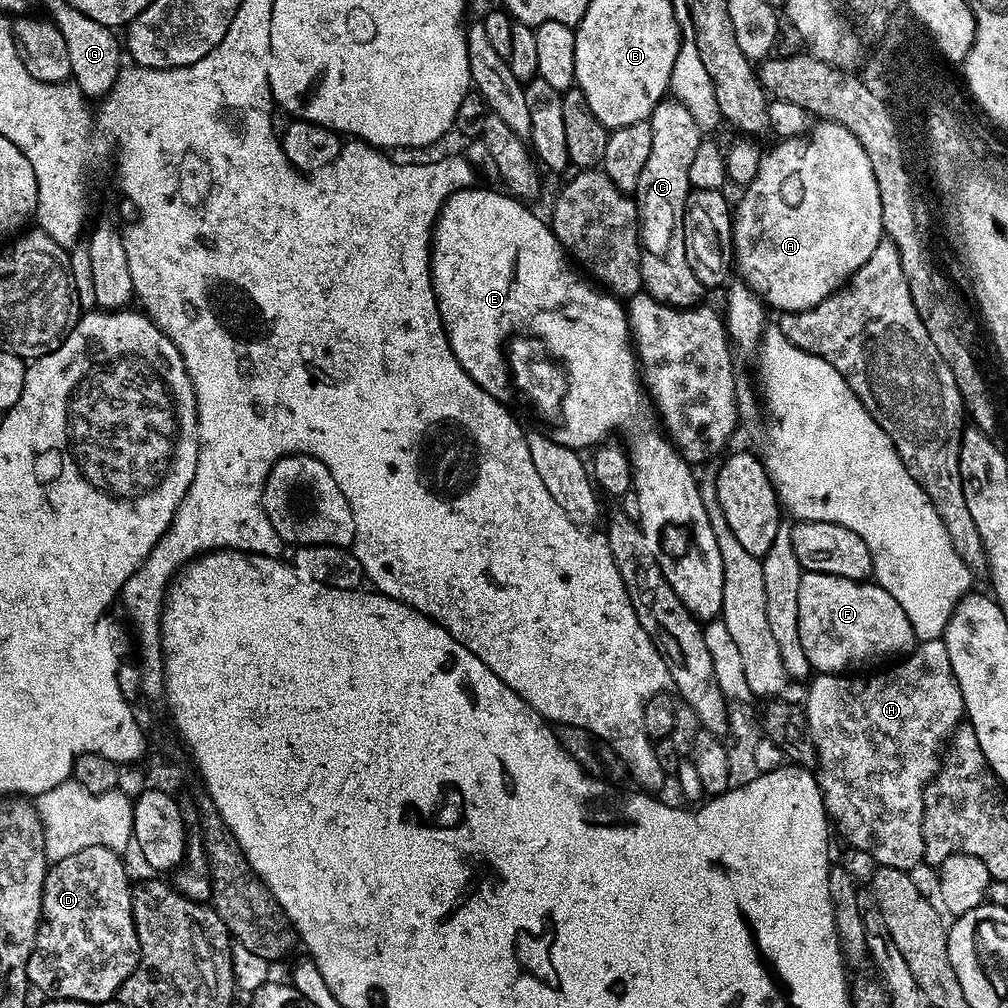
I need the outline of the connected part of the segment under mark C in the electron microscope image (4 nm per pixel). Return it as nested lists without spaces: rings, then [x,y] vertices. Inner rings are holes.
[[[665,98],[657,104],[652,115],[647,119],[652,131],[650,155],[642,174],[638,174],[638,186],[634,193],[636,216],[640,220],[640,269],[642,270],[642,288],[655,300],[670,304],[673,308],[690,308],[701,303],[700,295],[706,292],[704,285],[698,282],[690,262],[686,258],[686,238],[684,237],[684,204],[692,188],[690,166],[694,163],[694,154],[702,139],[702,130],[690,118],[690,112],[674,98]]]

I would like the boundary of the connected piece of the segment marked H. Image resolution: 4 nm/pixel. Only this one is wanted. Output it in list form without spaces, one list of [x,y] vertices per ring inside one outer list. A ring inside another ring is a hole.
[[[943,639],[917,643],[896,663],[900,662],[877,676],[835,672],[813,675],[807,685],[806,715],[808,735],[818,761],[818,788],[824,795],[831,823],[833,820],[844,831],[845,838],[858,851],[877,860],[879,867],[909,873],[914,866],[924,863],[924,791],[940,771],[946,741],[960,727],[966,713]]]

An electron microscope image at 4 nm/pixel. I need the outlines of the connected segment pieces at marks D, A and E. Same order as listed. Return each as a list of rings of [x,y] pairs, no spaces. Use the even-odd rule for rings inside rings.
[[[86,846],[86,850],[78,850],[78,854],[70,854],[49,867],[42,890],[38,934],[26,966],[29,985],[35,991],[37,988],[44,998],[77,1000],[90,1006],[104,1004],[119,993],[122,982],[138,966],[140,943],[132,913],[133,885],[128,884],[128,872],[120,856],[114,848]]]
[[[822,120],[811,125],[806,138],[784,138],[772,149],[765,151],[760,157],[757,173],[747,187],[740,192],[740,201],[735,201],[732,218],[732,254],[735,271],[740,271],[739,279],[744,282],[756,296],[763,301],[769,309],[777,308],[777,313],[805,312],[818,306],[828,296],[832,296],[839,288],[852,279],[853,274],[863,266],[874,254],[874,250],[885,239],[882,226],[882,200],[878,198],[878,184],[874,178],[874,168],[862,150],[862,144],[844,126],[835,124],[832,120]]]
[[[473,186],[453,192],[451,198],[442,206],[440,216],[436,219],[436,226],[432,230],[432,289],[436,295],[438,314],[444,323],[444,332],[448,335],[448,345],[452,347],[454,358],[458,358],[462,370],[466,370],[466,374],[470,374],[470,378],[474,378],[474,382],[478,382],[478,386],[482,386],[482,390],[486,390],[486,394],[490,394],[495,400],[504,402],[507,401],[508,390],[510,391],[506,345],[517,334],[524,338],[531,338],[536,342],[541,340],[548,347],[547,355],[563,369],[564,375],[567,376],[567,392],[562,405],[564,421],[561,422],[560,429],[554,432],[554,439],[564,447],[583,450],[582,448],[590,447],[589,449],[591,449],[593,446],[605,443],[611,437],[608,436],[611,432],[624,432],[625,441],[623,440],[623,443],[626,445],[628,459],[632,461],[632,490],[638,494],[641,515],[638,523],[642,534],[646,534],[646,543],[650,545],[650,550],[656,556],[658,566],[662,566],[662,574],[666,574],[666,582],[670,582],[670,590],[674,590],[674,594],[678,594],[678,598],[682,598],[682,606],[686,606],[686,610],[690,610],[693,616],[701,622],[711,622],[717,619],[722,610],[722,554],[718,554],[718,538],[714,538],[714,530],[710,526],[710,518],[706,514],[706,506],[702,502],[698,476],[692,473],[695,472],[693,465],[687,464],[680,457],[680,453],[676,451],[671,440],[667,439],[665,433],[658,427],[658,417],[642,387],[642,377],[638,371],[632,333],[628,331],[628,313],[625,305],[617,297],[605,294],[599,287],[593,286],[587,279],[584,279],[585,281],[579,280],[572,273],[573,265],[564,249],[557,242],[551,227],[545,221],[543,224],[528,209],[531,207],[527,203],[508,195],[507,191],[499,191],[491,192],[488,188]]]

